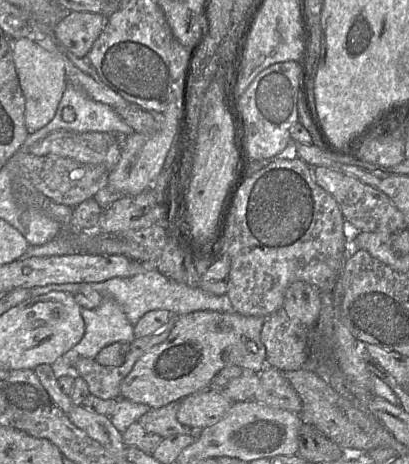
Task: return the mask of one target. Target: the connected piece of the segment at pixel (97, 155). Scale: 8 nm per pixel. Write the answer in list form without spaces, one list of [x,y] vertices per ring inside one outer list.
[[[57,130],[36,142],[29,153],[56,155],[80,163],[103,165],[111,170],[118,162],[123,136],[110,132],[70,132]]]

